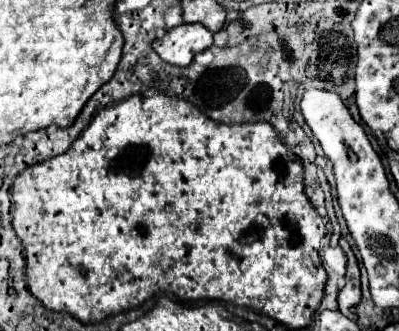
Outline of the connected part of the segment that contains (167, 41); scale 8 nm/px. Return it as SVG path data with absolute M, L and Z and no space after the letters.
M182 23L164 33L164 37L152 41L152 49L162 61L178 67L190 65L196 53L212 45L212 33L198 23Z

